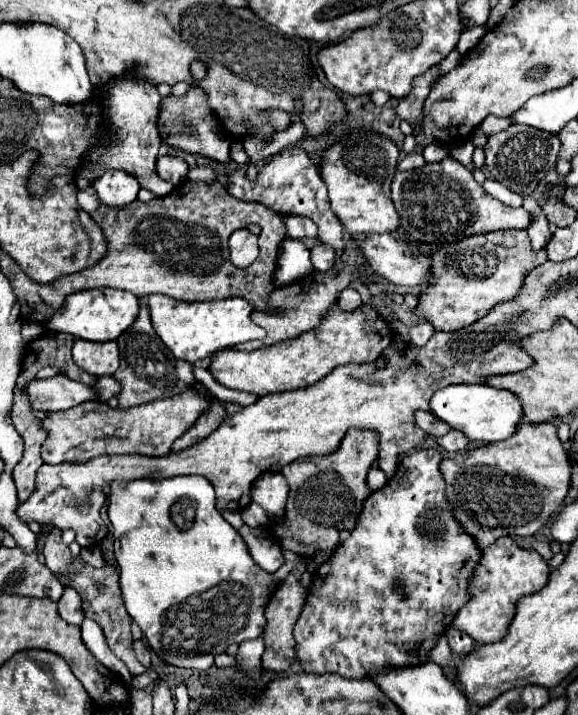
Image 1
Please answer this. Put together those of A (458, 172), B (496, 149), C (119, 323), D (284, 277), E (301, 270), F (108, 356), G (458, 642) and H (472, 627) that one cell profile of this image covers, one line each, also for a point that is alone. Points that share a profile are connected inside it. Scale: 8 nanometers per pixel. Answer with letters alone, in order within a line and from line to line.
A
B
C
D E
F
G
H

